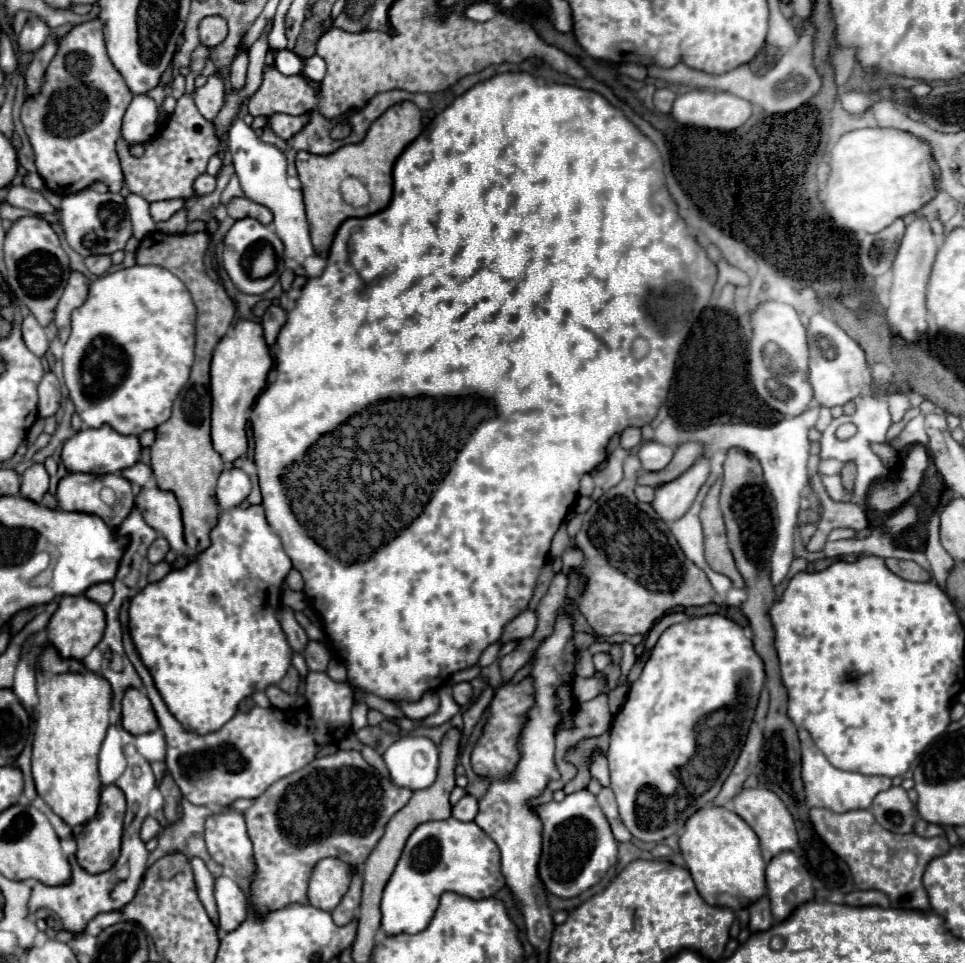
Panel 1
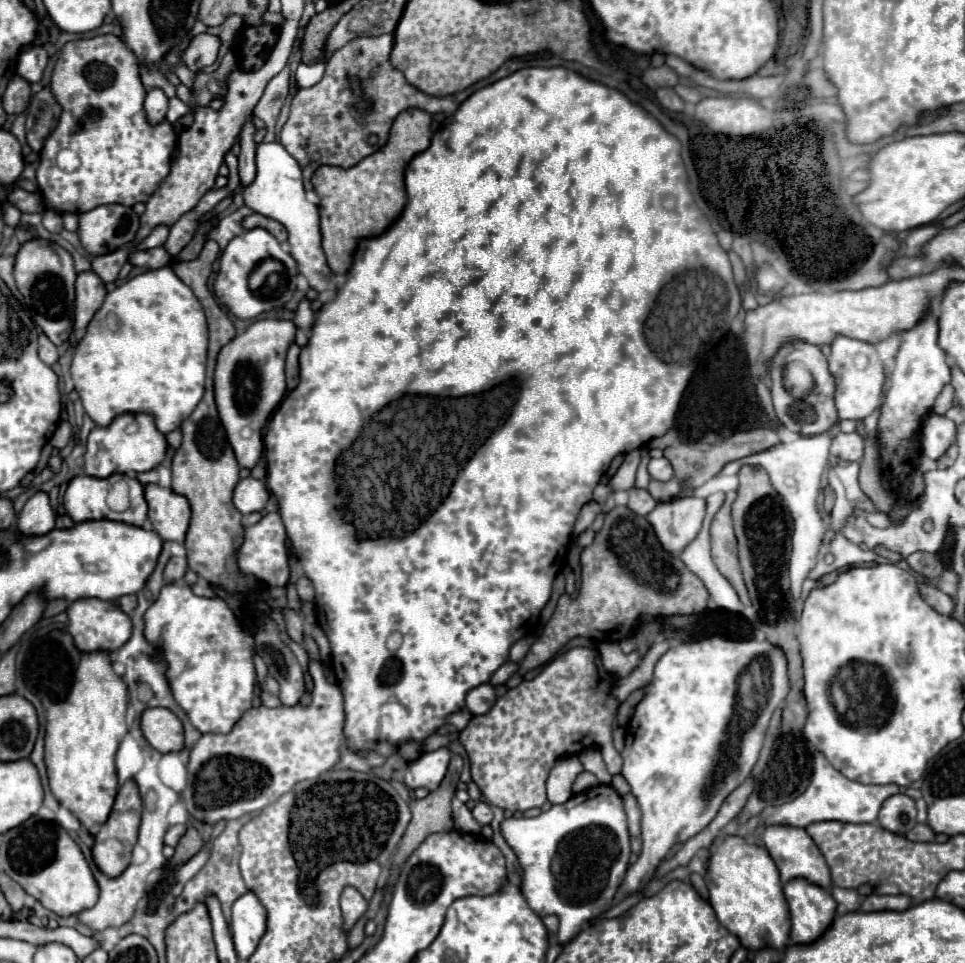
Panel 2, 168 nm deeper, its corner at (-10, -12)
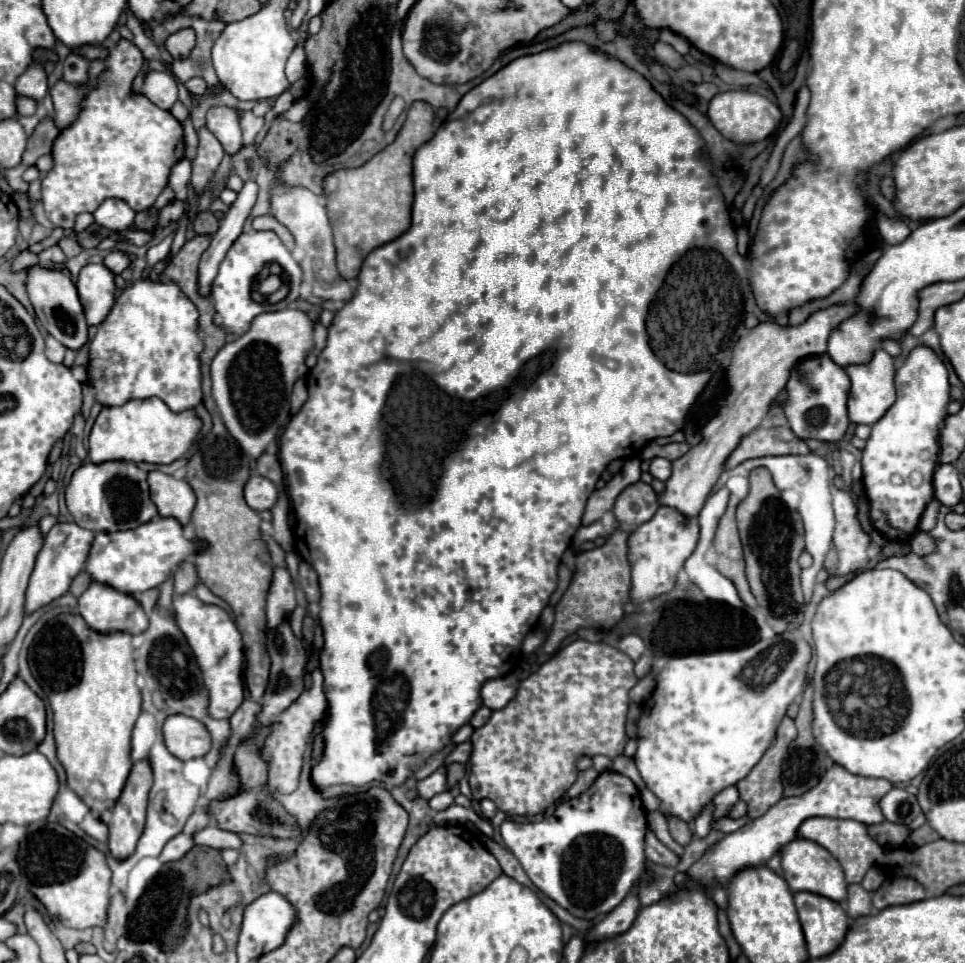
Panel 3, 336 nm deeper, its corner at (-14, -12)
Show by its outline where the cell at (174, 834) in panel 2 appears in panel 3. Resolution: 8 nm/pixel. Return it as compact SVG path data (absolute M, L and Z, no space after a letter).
M208 826L200 832L194 832L194 844L202 844L202 846L210 846L216 850L222 848L240 848L240 838L234 832L226 832L214 826Z

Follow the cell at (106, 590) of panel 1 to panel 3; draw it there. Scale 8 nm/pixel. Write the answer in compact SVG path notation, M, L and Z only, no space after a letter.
M152 588L152 590L146 590L146 592L140 592L140 594L136 594L134 598L140 602L140 606L144 608L144 612L150 614L150 610L154 608L156 598L158 598L158 588Z

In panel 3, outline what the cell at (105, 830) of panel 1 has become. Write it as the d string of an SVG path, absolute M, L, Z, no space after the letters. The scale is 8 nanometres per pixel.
M146 760L136 762L130 770L130 776L126 780L126 786L124 786L116 806L112 808L112 820L108 824L108 830L110 830L108 848L116 860L126 860L136 850L136 842L142 836L144 824L146 824L146 800L148 800L150 788L152 788L152 770L150 770L148 762Z

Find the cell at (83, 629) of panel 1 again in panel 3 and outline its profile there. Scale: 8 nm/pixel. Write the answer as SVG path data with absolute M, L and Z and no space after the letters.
M92 582L78 598L78 612L94 632L102 634L126 632L136 636L148 628L148 616L132 596L98 582Z

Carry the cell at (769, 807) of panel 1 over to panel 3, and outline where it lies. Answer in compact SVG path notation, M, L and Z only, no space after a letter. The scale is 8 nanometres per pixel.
M796 838L792 840L790 844L782 846L780 850L780 856L782 856L782 876L784 880L788 882L790 890L792 892L814 892L814 894L820 894L820 896L826 896L830 900L836 900L836 902L842 902L846 898L846 880L844 880L844 872L842 872L842 866L838 864L838 860L826 850L822 848L820 844L812 842L812 840L806 840L806 838Z

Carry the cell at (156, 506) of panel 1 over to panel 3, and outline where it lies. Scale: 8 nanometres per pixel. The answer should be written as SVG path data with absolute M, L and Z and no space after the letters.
M158 470L148 474L150 498L154 500L158 514L164 518L176 518L182 526L188 526L190 514L196 506L196 496L186 480L174 480Z

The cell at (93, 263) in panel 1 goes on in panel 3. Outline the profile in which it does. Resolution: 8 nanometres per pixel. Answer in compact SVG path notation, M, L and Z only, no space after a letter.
M112 250L106 258L104 258L104 266L108 266L114 274L122 274L122 270L128 268L128 256L120 250Z

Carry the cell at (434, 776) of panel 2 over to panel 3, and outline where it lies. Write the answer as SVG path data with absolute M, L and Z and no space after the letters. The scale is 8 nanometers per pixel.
M470 742L456 744L456 746L446 754L446 758L444 758L444 762L442 762L442 768L448 770L448 766L454 764L454 762L462 762L462 764L464 764L464 762L468 760L468 756L470 756L470 750L472 750Z

